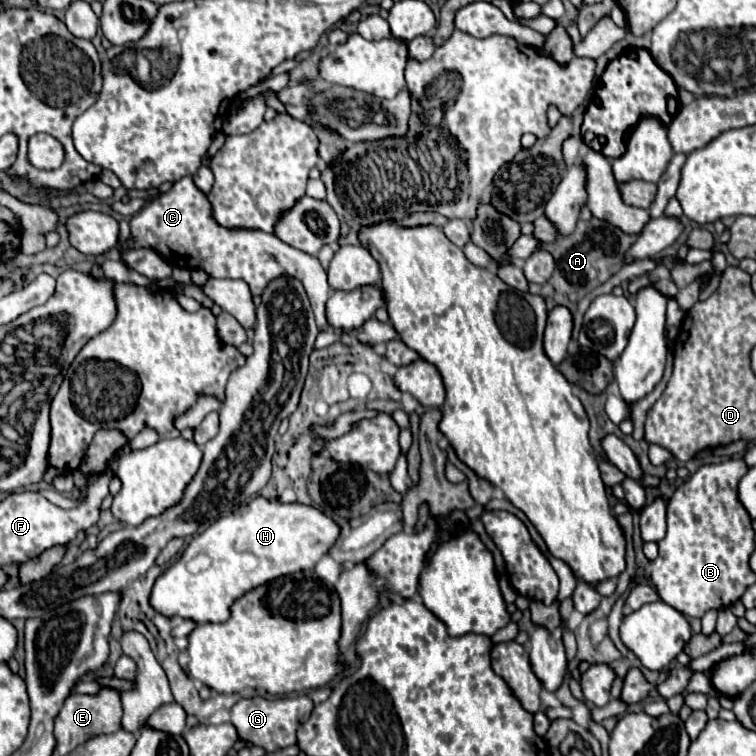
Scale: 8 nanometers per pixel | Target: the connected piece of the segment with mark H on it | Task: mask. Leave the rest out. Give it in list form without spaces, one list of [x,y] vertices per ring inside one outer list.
[[[258,495],[194,537],[184,555],[154,583],[150,603],[168,617],[222,623],[230,617],[234,601],[244,593],[276,577],[314,569],[338,537],[340,527],[320,509]]]

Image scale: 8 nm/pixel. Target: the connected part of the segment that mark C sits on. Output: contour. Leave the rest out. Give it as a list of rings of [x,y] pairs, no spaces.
[[[182,177],[172,183],[170,191],[162,193],[146,207],[142,207],[130,221],[132,241],[128,247],[156,249],[168,263],[184,269],[204,269],[210,277],[230,277],[248,283],[252,295],[262,295],[270,281],[278,277],[298,279],[312,303],[316,323],[320,329],[328,329],[324,319],[324,303],[332,293],[326,271],[314,255],[306,255],[282,243],[276,235],[262,231],[228,231],[220,227],[210,215],[210,203],[206,195],[194,185],[192,177]]]

